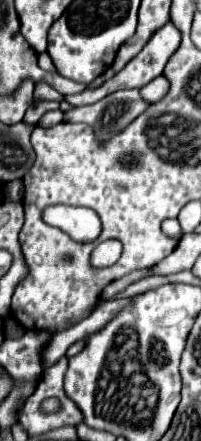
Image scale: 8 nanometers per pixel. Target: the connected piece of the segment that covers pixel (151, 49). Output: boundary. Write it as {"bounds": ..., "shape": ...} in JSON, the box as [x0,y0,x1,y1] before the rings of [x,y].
{"bounds":[65,21,181,107],"shape":[[[169,21],[169,23],[163,25],[159,31],[155,31],[153,39],[149,39],[149,43],[141,49],[141,53],[139,53],[137,57],[133,57],[113,79],[109,79],[105,85],[101,85],[101,87],[97,87],[97,89],[85,89],[83,93],[67,95],[65,101],[69,101],[69,103],[75,105],[75,107],[79,107],[79,105],[91,105],[91,103],[103,99],[105,95],[109,95],[109,93],[113,93],[113,91],[117,91],[117,89],[133,89],[133,87],[143,87],[143,85],[147,85],[147,83],[153,81],[157,75],[163,73],[165,63],[167,63],[169,57],[175,53],[175,49],[179,47],[179,43],[181,43],[181,35],[179,35],[177,27]]]}

